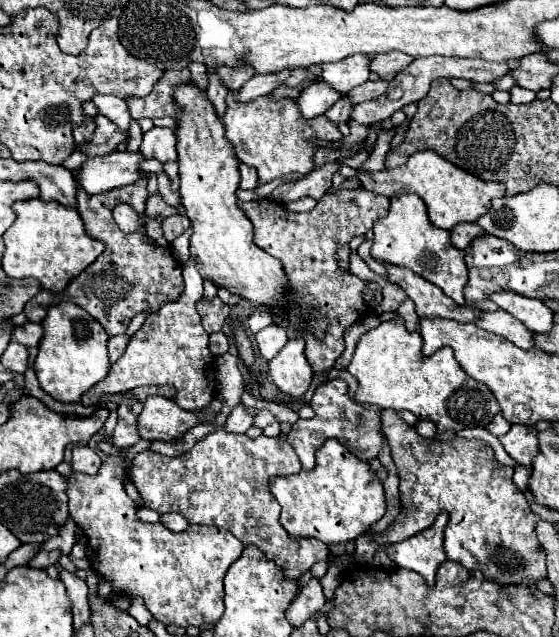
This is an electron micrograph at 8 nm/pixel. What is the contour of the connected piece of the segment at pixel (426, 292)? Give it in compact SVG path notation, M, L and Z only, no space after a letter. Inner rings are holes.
M385 265L385 269L387 279L391 283L397 283L407 293L407 297L413 299L419 319L443 317L443 319L455 319L459 323L471 323L479 317L477 309L455 305L437 285L431 285L427 279L415 275L411 269L399 265Z

